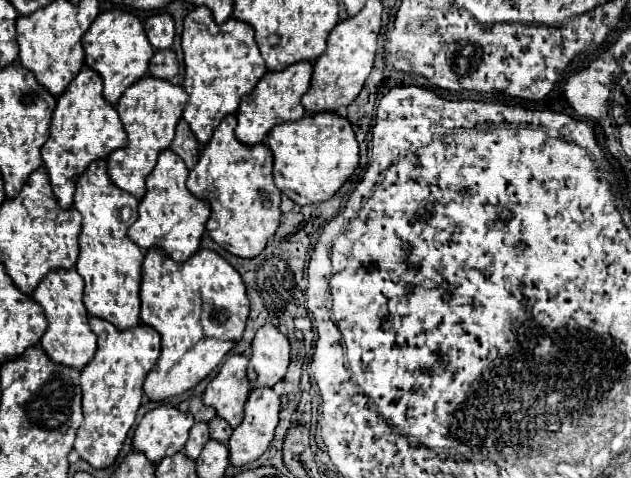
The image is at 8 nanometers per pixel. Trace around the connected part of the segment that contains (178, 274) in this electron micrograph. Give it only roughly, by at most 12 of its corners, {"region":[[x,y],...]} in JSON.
{"region":[[149,248],[141,322],[161,334],[145,394],[199,384],[241,338],[245,284],[199,248]]}

